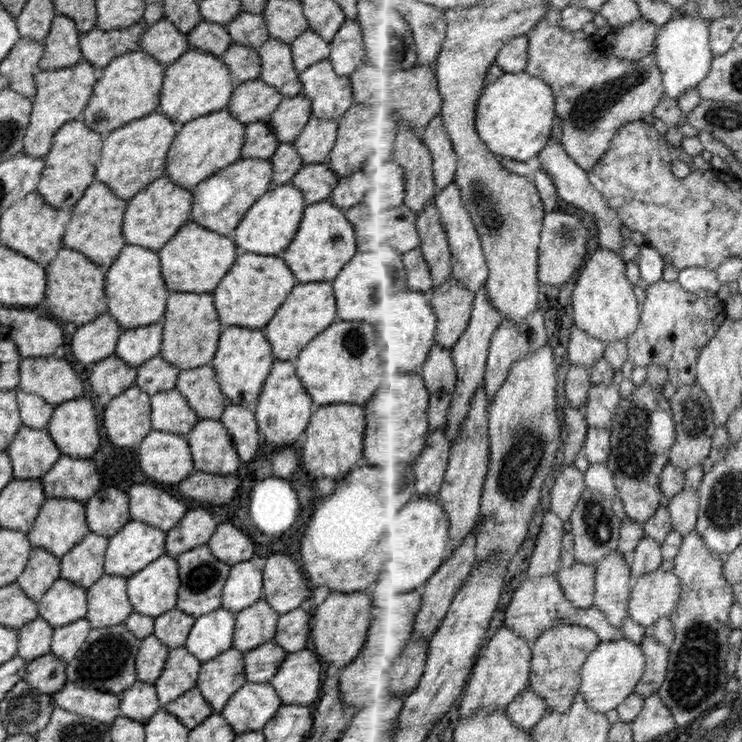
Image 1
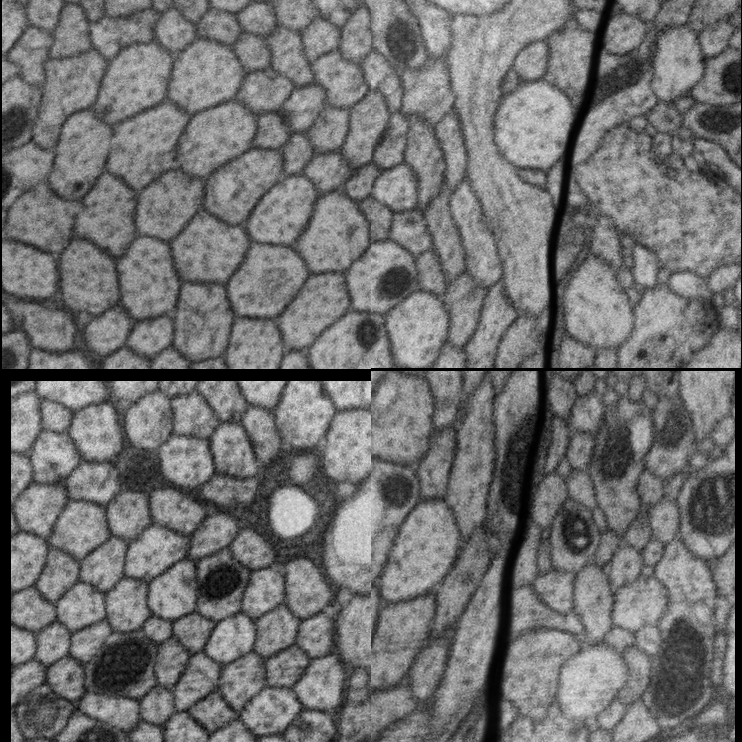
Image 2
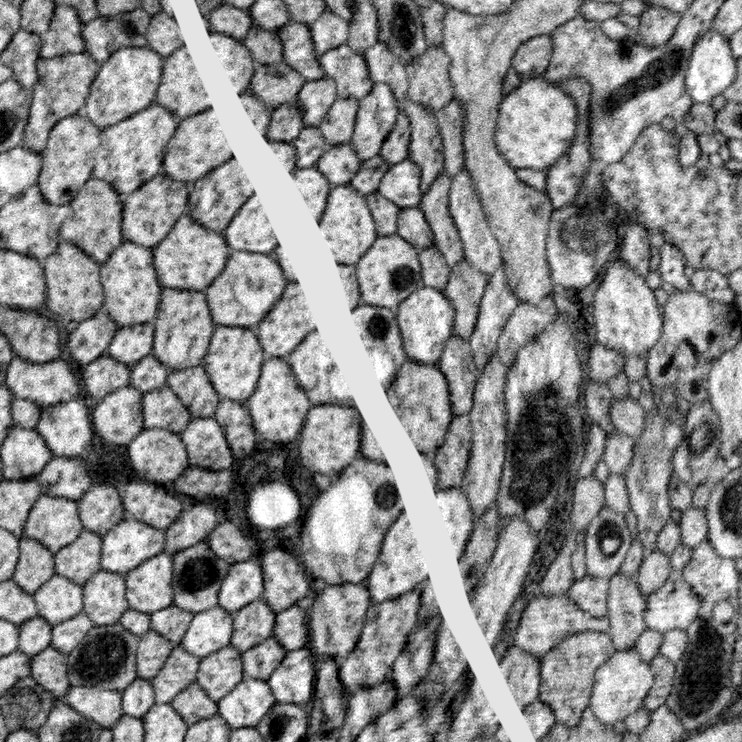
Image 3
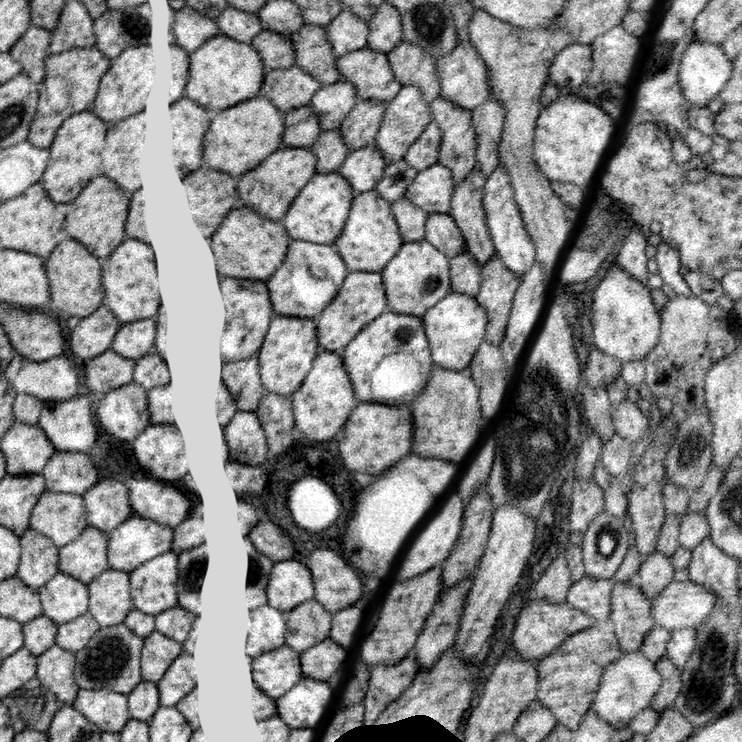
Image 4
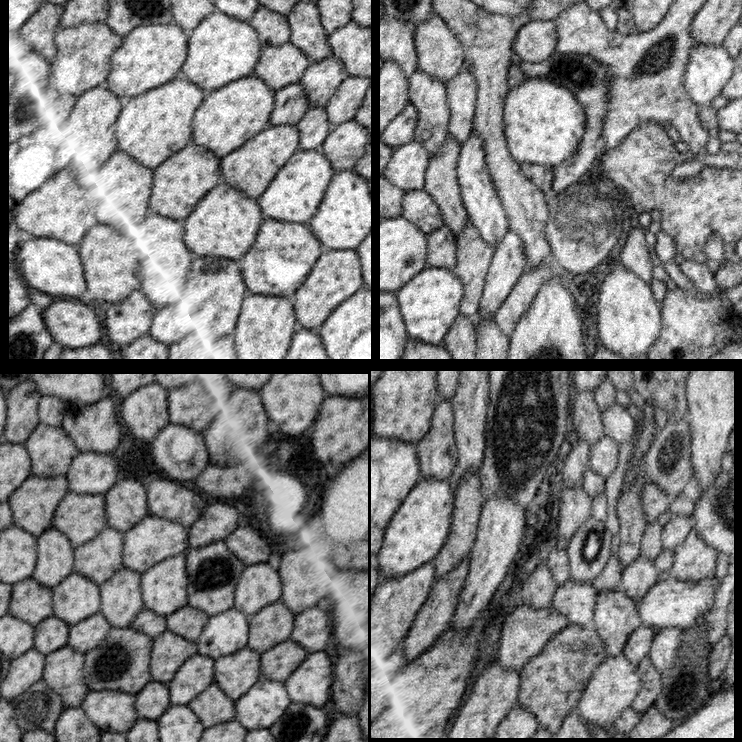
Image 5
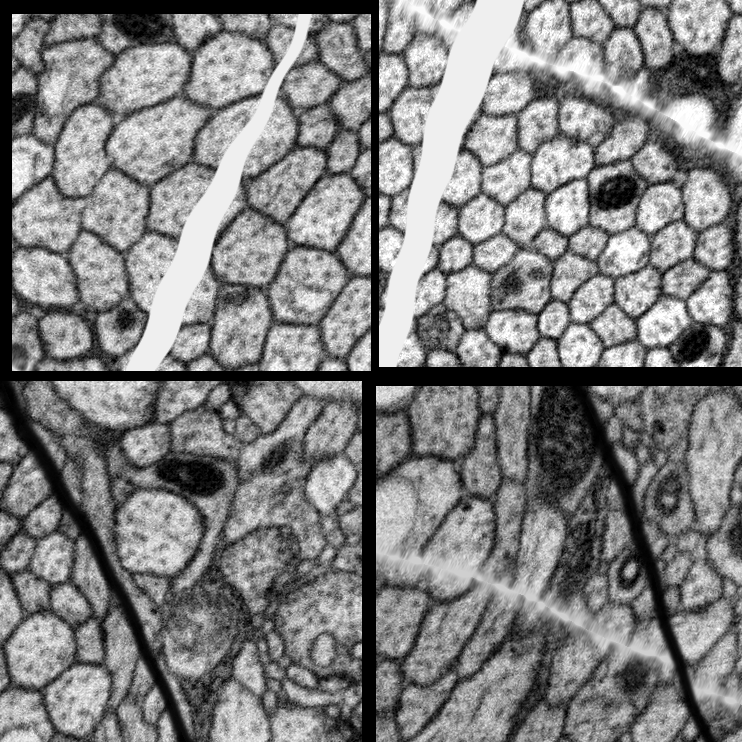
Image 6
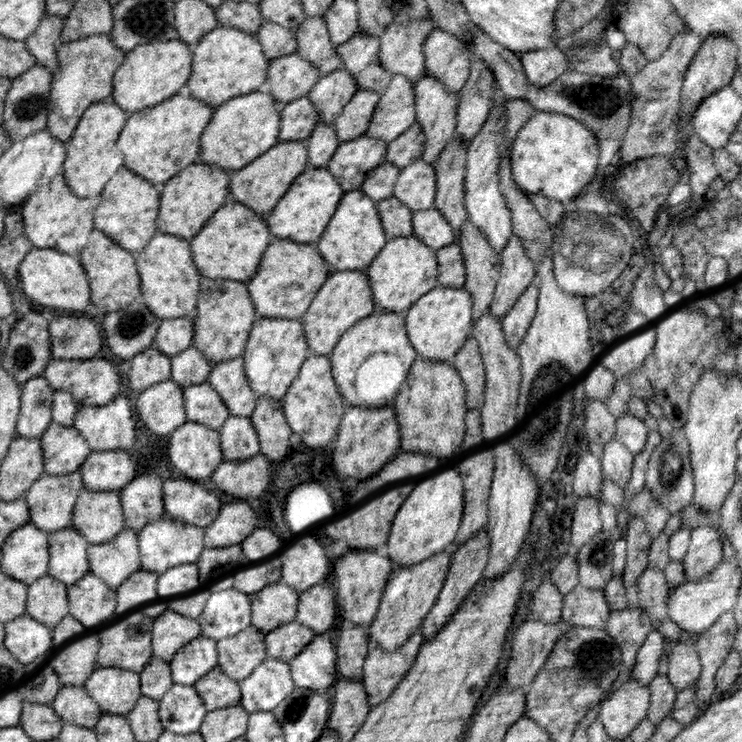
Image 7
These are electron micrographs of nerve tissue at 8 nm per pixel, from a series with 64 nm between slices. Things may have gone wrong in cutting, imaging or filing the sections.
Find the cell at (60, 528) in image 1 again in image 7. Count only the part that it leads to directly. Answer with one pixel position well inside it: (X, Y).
(99, 516)

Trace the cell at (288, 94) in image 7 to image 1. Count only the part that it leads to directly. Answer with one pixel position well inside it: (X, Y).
(252, 102)

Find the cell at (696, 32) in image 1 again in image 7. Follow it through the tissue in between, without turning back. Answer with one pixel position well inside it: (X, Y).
(716, 119)

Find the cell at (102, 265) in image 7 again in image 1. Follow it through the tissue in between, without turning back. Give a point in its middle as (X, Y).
(76, 290)

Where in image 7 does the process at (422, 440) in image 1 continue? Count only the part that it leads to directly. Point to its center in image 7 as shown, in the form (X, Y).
(431, 408)

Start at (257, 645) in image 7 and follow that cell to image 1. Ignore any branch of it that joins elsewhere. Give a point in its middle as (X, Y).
(219, 679)

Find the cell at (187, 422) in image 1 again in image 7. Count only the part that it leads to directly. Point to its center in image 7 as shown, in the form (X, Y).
(203, 405)

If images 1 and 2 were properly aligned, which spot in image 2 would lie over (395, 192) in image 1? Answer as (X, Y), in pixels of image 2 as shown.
(404, 197)

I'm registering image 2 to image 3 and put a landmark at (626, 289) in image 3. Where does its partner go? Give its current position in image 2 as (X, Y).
(602, 290)

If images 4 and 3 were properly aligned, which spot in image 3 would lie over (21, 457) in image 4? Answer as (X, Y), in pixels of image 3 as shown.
(23, 461)

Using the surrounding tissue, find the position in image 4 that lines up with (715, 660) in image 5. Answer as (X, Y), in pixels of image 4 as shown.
(738, 664)

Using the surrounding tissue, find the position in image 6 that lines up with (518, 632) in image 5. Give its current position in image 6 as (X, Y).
(566, 658)

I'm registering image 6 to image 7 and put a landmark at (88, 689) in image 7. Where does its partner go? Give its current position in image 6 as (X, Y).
(492, 330)

